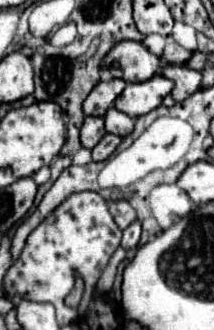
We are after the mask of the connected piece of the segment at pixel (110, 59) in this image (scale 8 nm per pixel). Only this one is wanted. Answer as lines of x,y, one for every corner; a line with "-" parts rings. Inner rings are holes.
123,40
123,42
115,44
111,48
111,52
105,56
105,68
109,68
115,78
123,78
125,82
145,82
145,80
153,78
159,68
159,62
161,60
155,54
151,54
143,46
143,42
135,42
135,40

